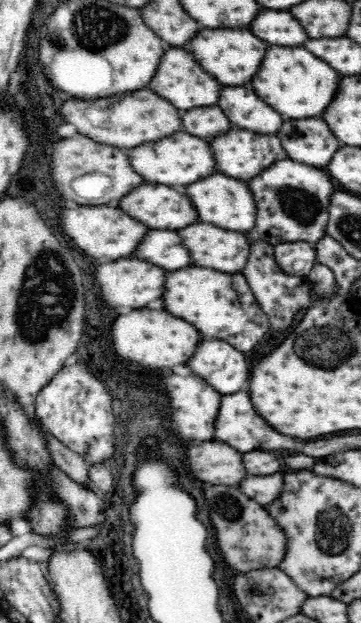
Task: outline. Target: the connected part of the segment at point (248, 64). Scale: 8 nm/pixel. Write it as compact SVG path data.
M203 29L191 39L191 49L199 65L207 69L221 85L243 85L259 71L267 45L253 37L249 31L241 29Z

